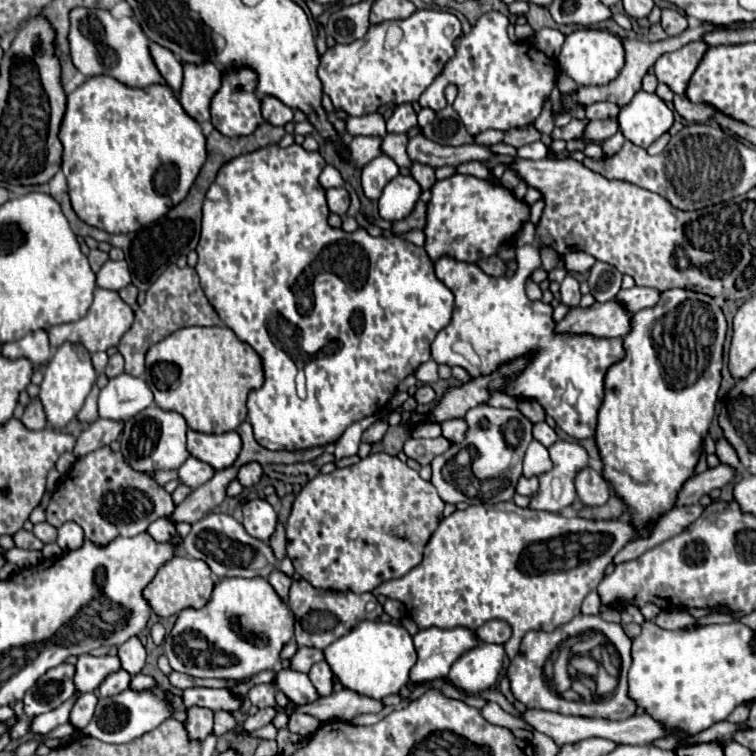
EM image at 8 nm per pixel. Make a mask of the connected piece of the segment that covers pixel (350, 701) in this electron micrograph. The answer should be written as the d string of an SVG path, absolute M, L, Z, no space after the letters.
M340 690L332 692L330 696L314 700L314 704L288 704L286 714L290 716L292 712L302 712L318 718L320 722L334 722L334 720L346 720L350 722L358 714L368 714L368 712L380 712L384 706L378 700L370 700L370 696L358 696L358 692Z

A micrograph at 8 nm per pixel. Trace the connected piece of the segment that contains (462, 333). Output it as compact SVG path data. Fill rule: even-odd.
M527 244L516 247L515 258L518 268L514 276L510 276L510 278L508 276L504 276L504 278L488 276L476 264L460 262L460 260L454 260L450 256L442 256L442 258L436 260L436 276L438 276L438 280L442 280L450 288L450 292L454 294L454 316L452 316L450 324L444 330L440 330L436 340L432 342L432 358L438 364L462 366L464 370L470 372L472 378L488 376L488 374L496 372L500 366L504 366L504 364L508 364L508 362L512 362L512 360L516 360L520 356L526 358L524 370L518 372L514 378L508 378L504 388L502 388L502 392L508 394L508 396L514 396L514 398L530 398L530 400L540 402L542 408L546 410L546 414L550 418L554 418L558 428L564 430L568 436L572 436L576 440L592 438L594 432L596 432L598 410L600 410L602 400L604 400L604 376L606 376L608 368L614 366L618 360L622 360L622 356L626 354L622 338L598 338L598 336L590 336L590 334L558 334L556 332L556 322L552 318L552 306L544 304L542 300L532 302L526 296L526 290L524 290L526 278L536 268L540 268L540 254L538 254L536 246ZM458 340L464 340L464 342L472 344L472 348L476 350L476 354L482 360L480 368L470 366L470 362L466 362L464 356L456 354L452 350L452 344L458 342ZM568 382L572 382L572 386L578 388L578 396L580 398L578 398L576 406L572 406L572 404L562 400L562 394L564 394L564 388L566 388Z

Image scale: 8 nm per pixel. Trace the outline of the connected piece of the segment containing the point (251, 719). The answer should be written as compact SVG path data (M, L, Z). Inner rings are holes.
M264 708L264 710L258 710L254 716L248 716L244 720L244 730L256 730L256 728L262 728L266 726L268 722L272 722L272 718L276 716L276 708Z

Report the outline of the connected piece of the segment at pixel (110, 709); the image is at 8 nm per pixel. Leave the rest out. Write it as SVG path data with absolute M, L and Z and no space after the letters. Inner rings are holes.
M126 690L118 696L110 696L110 698L100 698L98 706L96 706L96 714L92 718L92 722L82 730L86 736L98 738L102 742L112 742L112 744L124 744L130 742L150 730L154 730L156 726L160 726L164 720L168 720L172 716L172 704L170 700L166 700L164 696L150 692L134 692L134 690Z

